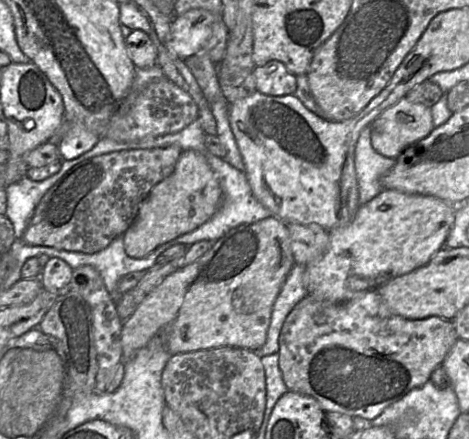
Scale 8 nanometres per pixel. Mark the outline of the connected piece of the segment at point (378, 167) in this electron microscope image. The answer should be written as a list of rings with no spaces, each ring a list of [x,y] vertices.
[[[365,127],[356,143],[354,164],[359,203],[363,205],[382,192],[381,179],[393,168],[395,159],[384,157],[373,149],[371,129]]]

